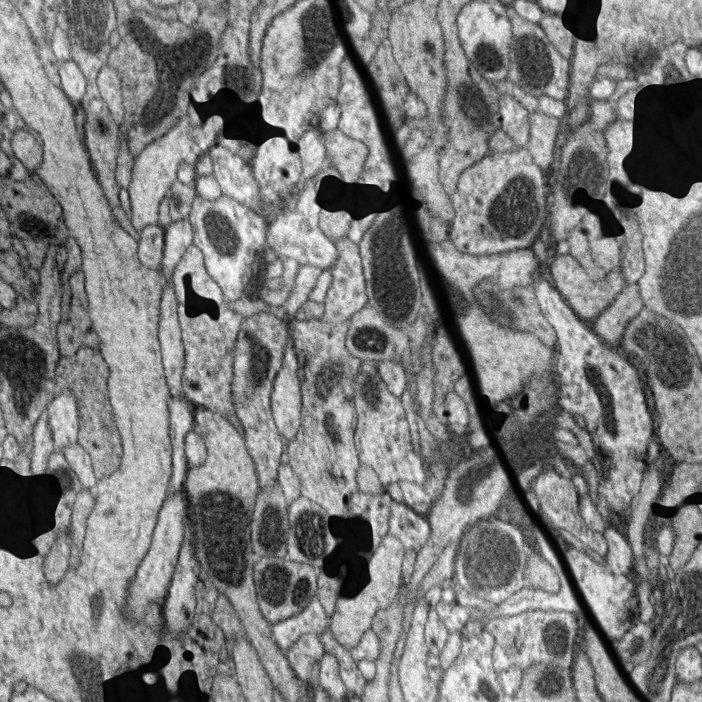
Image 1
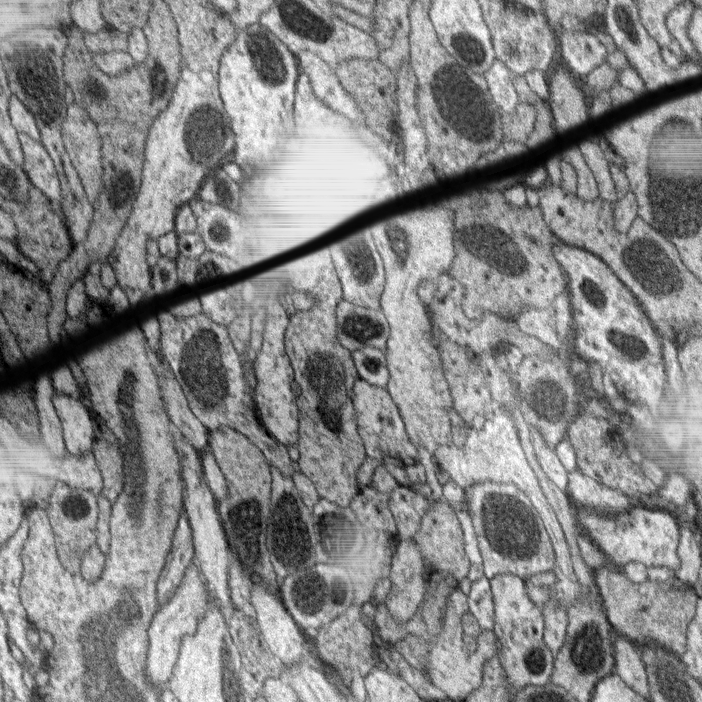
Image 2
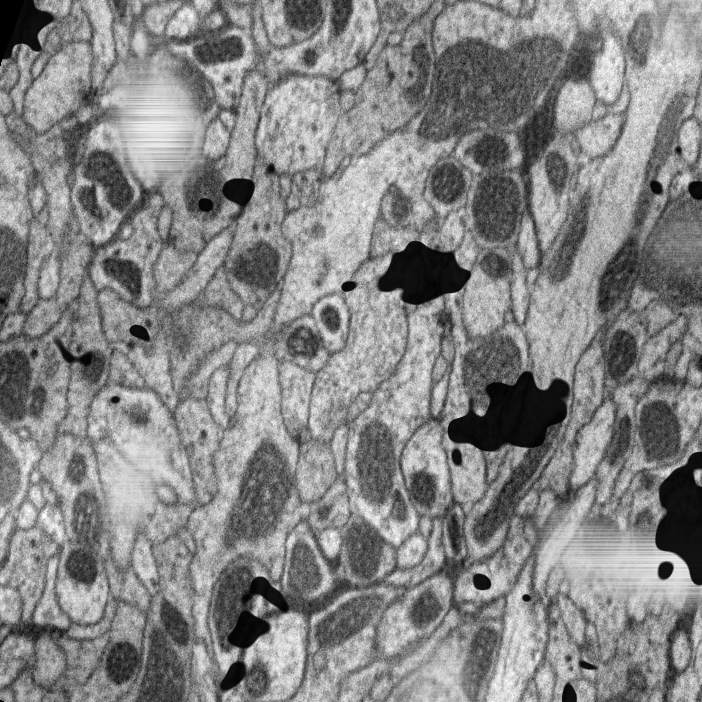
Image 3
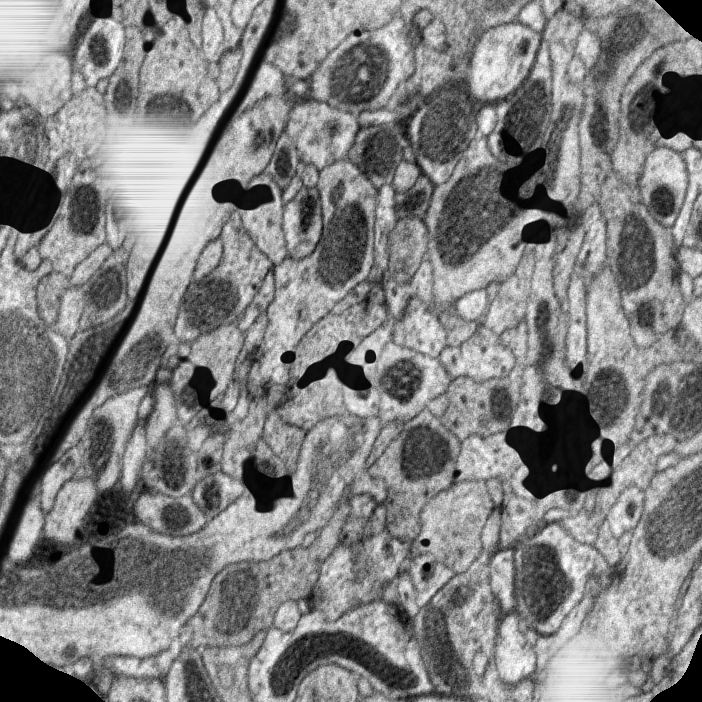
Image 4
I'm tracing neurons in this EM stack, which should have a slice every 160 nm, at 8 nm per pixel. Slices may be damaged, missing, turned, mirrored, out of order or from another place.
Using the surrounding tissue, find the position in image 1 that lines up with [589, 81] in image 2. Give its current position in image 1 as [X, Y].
[617, 106]

